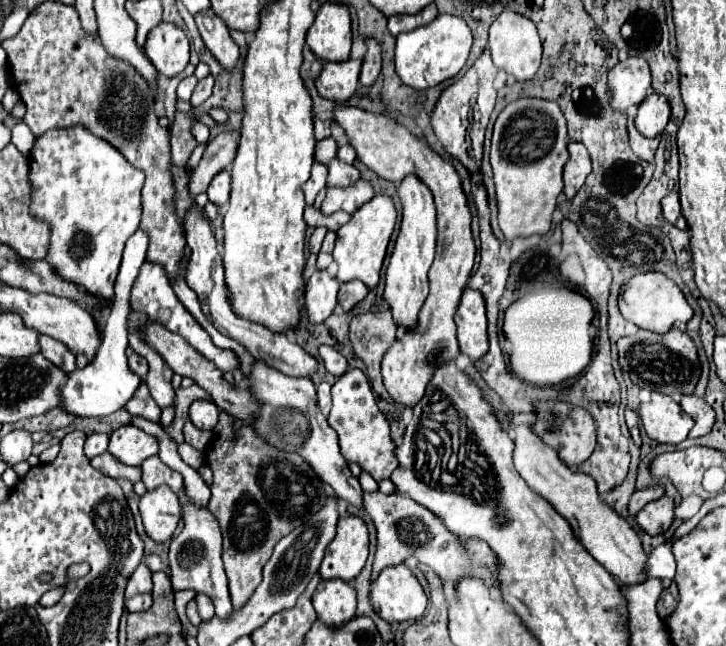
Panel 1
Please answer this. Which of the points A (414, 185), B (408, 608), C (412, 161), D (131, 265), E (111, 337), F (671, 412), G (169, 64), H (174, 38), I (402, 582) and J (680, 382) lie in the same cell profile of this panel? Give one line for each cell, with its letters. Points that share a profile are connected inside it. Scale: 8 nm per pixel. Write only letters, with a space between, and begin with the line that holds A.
A
B I
C
D E
F
G H
J

